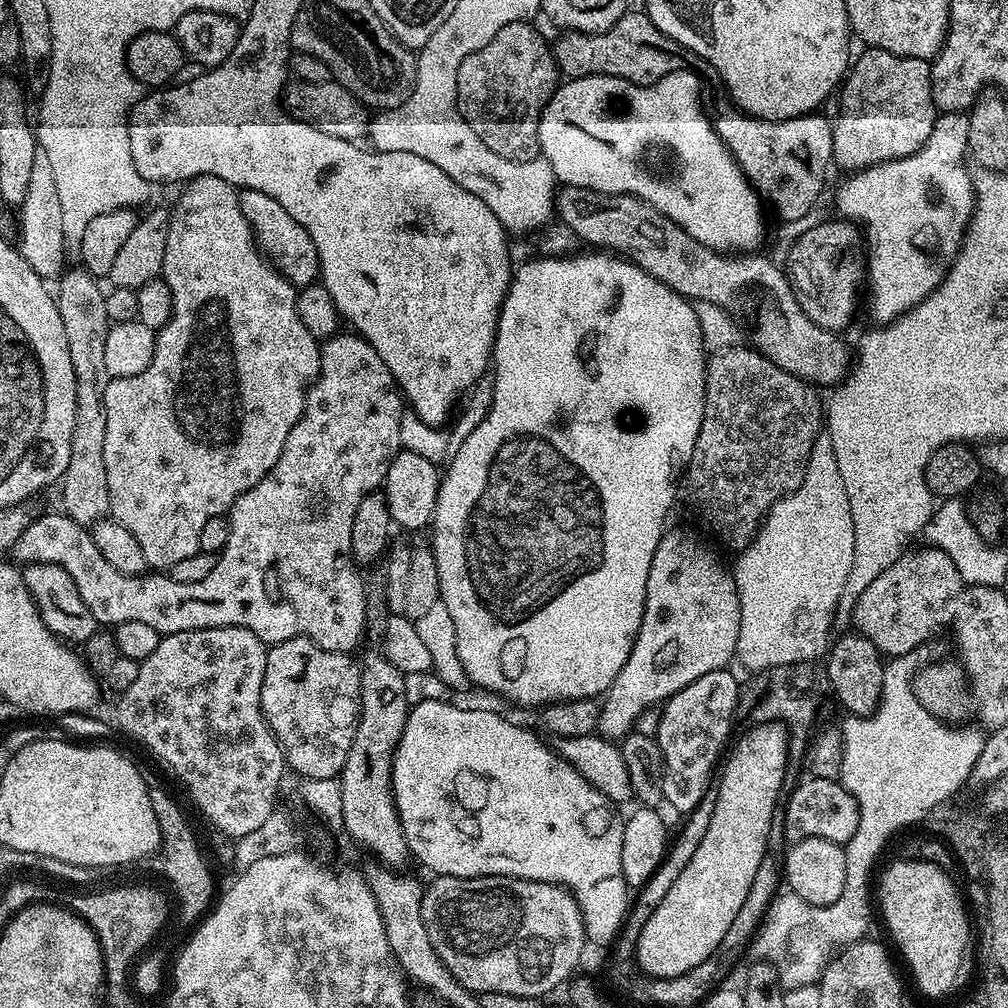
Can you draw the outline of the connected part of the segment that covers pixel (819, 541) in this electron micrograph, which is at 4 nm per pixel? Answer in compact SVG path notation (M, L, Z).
M792 493L783 500L779 500L771 509L768 510L760 527L748 547L743 549L739 556L736 566L732 568L735 578L736 592L739 595L739 636L738 646L736 647L737 661L750 670L771 671L779 665L790 665L809 663L819 659L829 647L832 633L834 616L840 608L840 600L845 592L846 580L849 578L851 563L854 560L854 524L853 514L850 512L850 502L847 495L844 496L797 496Z

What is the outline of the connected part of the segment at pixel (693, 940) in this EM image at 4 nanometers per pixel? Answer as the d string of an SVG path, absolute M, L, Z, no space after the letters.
M760 722L755 726L757 728L750 729L736 745L731 745L732 753L730 748L718 776L720 788L715 789L716 801L714 814L710 814L710 826L706 826L706 834L702 834L702 842L698 842L698 850L694 850L694 858L690 858L682 874L674 878L674 886L664 892L662 902L654 914L646 918L642 934L638 934L634 964L639 971L640 968L644 971L641 973L645 977L674 981L711 960L721 951L726 930L730 930L731 924L738 919L738 910L748 903L748 895L757 887L756 875L764 864L764 855L770 852L768 835L772 829L772 818L777 815L778 801L784 792L788 732L779 722Z

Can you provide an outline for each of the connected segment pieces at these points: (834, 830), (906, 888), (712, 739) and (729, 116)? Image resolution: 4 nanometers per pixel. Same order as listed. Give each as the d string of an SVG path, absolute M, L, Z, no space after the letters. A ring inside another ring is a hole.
M817 776L801 779L795 790L787 793L782 804L782 815L784 839L788 842L806 838L826 838L826 842L846 845L850 838L854 838L854 830L858 830L860 821L858 802L846 791L839 779L831 780Z
M925 860L896 861L878 876L878 912L884 915L884 924L892 935L894 943L900 947L916 984L928 996L944 996L956 984L960 976L960 967L964 964L964 951L968 948L968 912L964 909L964 900L956 889L949 873L936 864Z
M719 668L710 674L702 674L702 678L690 682L690 686L686 686L682 690L678 690L678 694L674 694L669 700L664 701L659 709L659 712L661 711L660 721L656 724L654 737L658 747L661 748L664 763L662 770L663 803L681 814L693 812L698 806L698 802L702 802L702 798L710 791L711 784L708 783L711 780L713 783L714 773L717 771L722 760L722 753L729 743L728 735L732 732L732 719L735 718L736 707L740 704L740 684L730 673L731 671Z
M723 98L716 104L714 123L716 133L722 138L725 146L732 151L732 156L740 164L740 169L752 183L753 188L760 193L765 201L772 203L774 211L780 215L781 221L802 218L817 207L820 191L824 188L824 179L828 176L828 167L833 167L832 159L832 126L833 121L821 114L795 116L785 120L760 120L736 107L731 99Z

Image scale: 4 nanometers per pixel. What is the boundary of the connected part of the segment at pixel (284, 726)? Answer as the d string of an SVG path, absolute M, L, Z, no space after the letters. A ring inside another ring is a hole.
M304 636L290 638L281 644L274 644L268 648L266 658L266 674L262 678L262 690L260 691L260 708L264 711L264 721L270 726L270 730L278 738L278 742L284 751L284 762L289 769L292 768L300 775L300 778L307 780L330 780L339 777L340 771L346 766L346 754L350 754L350 746L354 742L356 723L360 717L360 666L351 655L342 652L331 652L322 650L312 640Z

